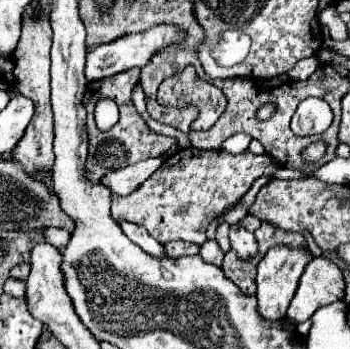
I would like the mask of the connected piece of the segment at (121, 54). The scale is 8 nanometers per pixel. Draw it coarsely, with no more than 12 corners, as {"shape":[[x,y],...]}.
{"shape":[[174,27],[90,49],[86,79],[98,81],[132,67],[176,43]]}

